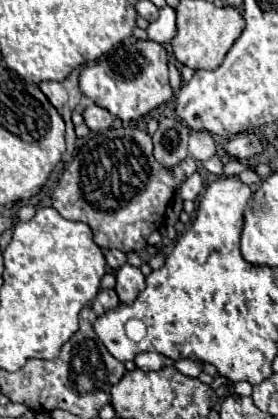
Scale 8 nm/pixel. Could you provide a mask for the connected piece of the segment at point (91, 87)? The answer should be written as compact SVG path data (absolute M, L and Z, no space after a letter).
M126 41L80 73L80 89L96 105L122 121L134 121L172 99L168 83L168 53L156 41Z

